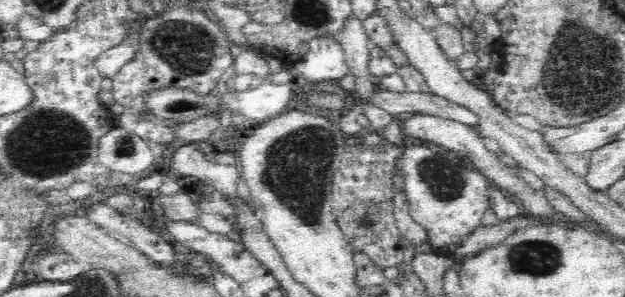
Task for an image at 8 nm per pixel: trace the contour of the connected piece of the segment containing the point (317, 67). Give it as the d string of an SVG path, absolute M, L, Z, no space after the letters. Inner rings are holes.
M313 40L309 44L308 54L292 67L298 69L300 75L305 76L305 79L310 85L318 86L318 83L334 83L334 81L342 80L348 73L349 69L346 66L345 53L337 40Z

